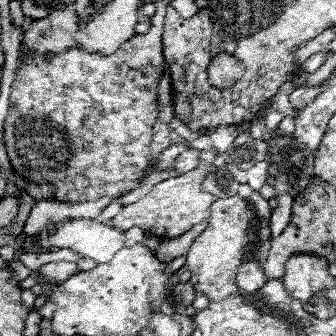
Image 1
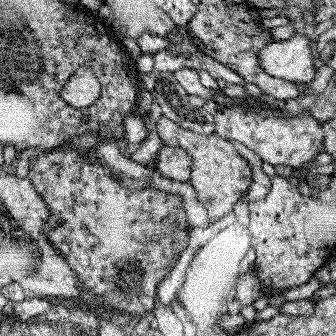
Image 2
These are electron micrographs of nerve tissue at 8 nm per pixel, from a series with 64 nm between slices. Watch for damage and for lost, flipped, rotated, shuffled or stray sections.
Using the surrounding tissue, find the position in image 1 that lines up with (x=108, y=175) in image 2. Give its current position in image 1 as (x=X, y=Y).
(x=150, y=119)

